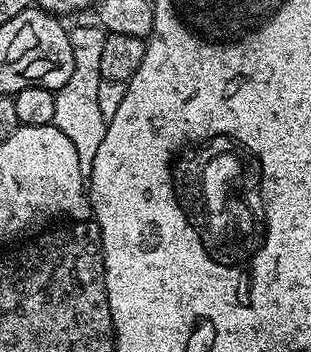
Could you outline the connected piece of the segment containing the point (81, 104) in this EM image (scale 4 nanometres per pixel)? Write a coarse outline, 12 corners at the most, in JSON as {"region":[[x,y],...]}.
{"region":[[72,27],[74,73],[55,92],[54,126],[85,177],[108,124],[98,110],[105,32]]}

